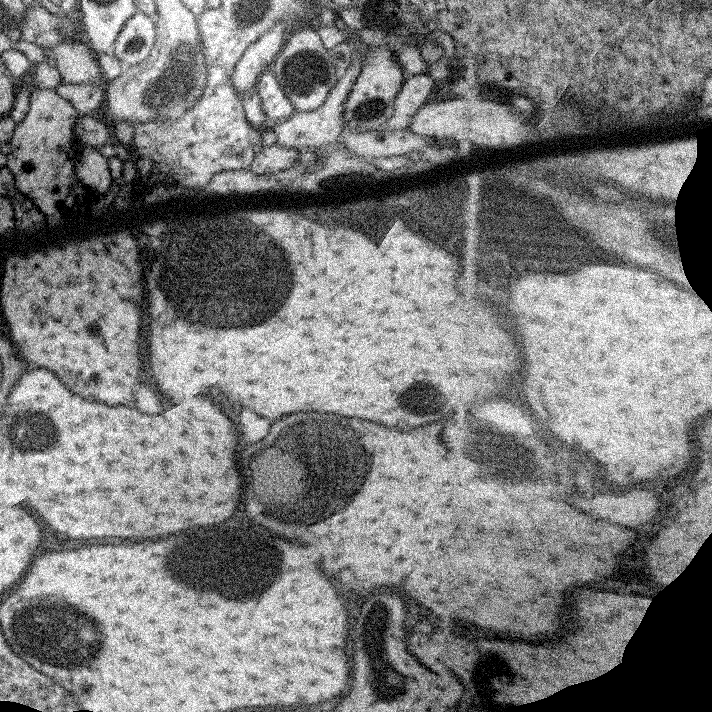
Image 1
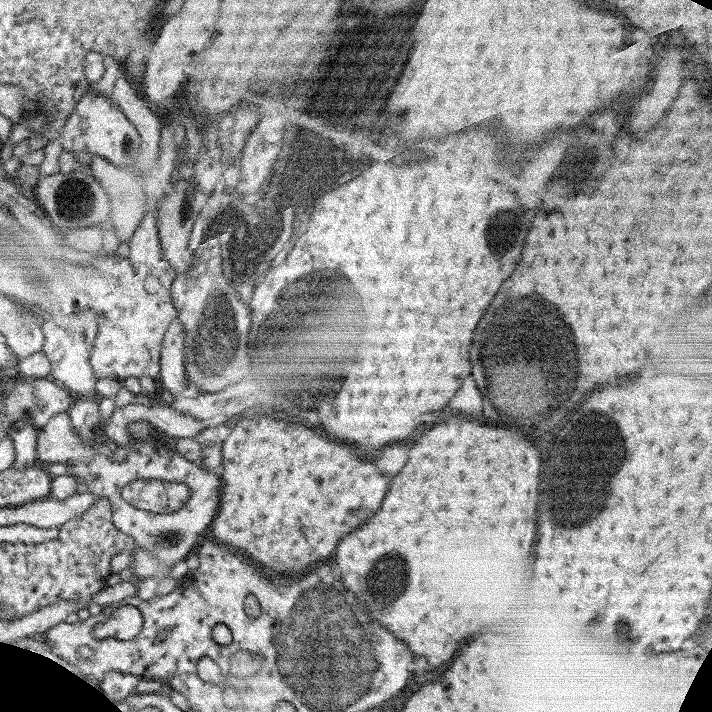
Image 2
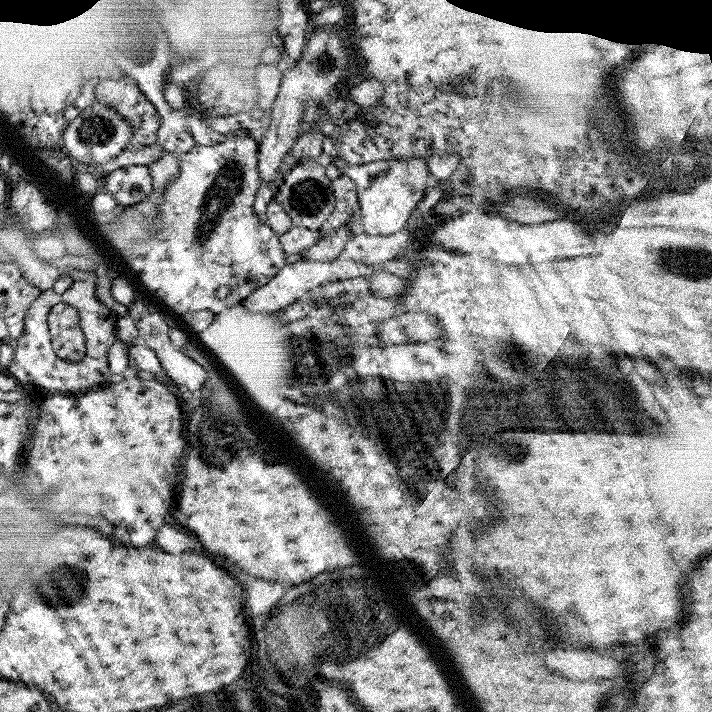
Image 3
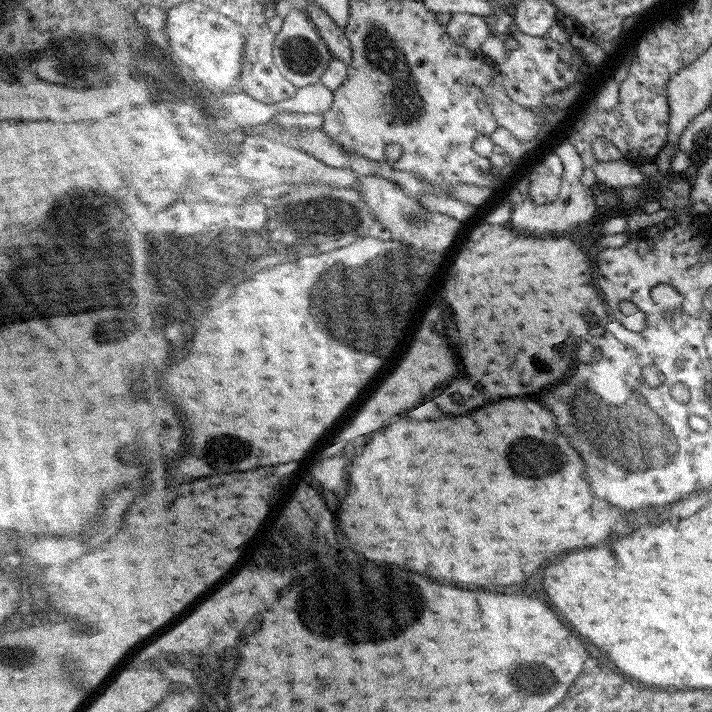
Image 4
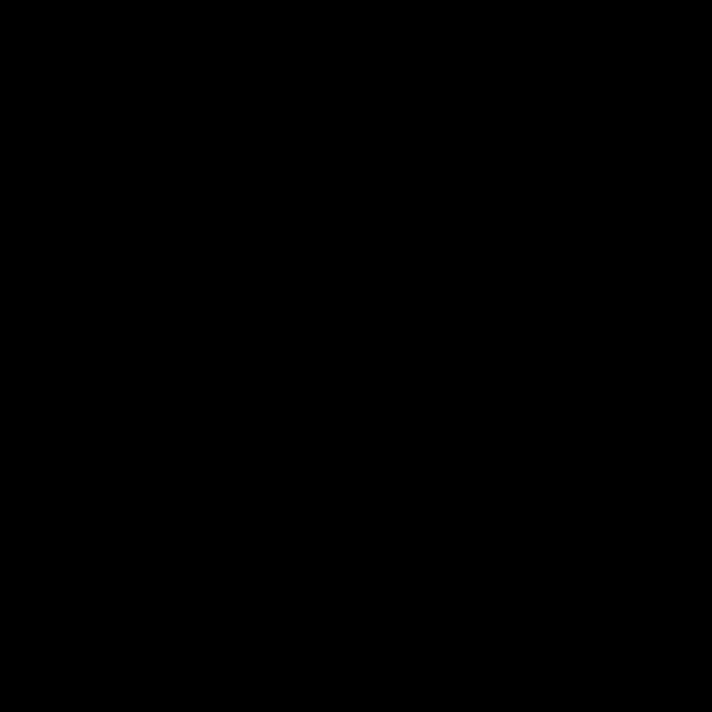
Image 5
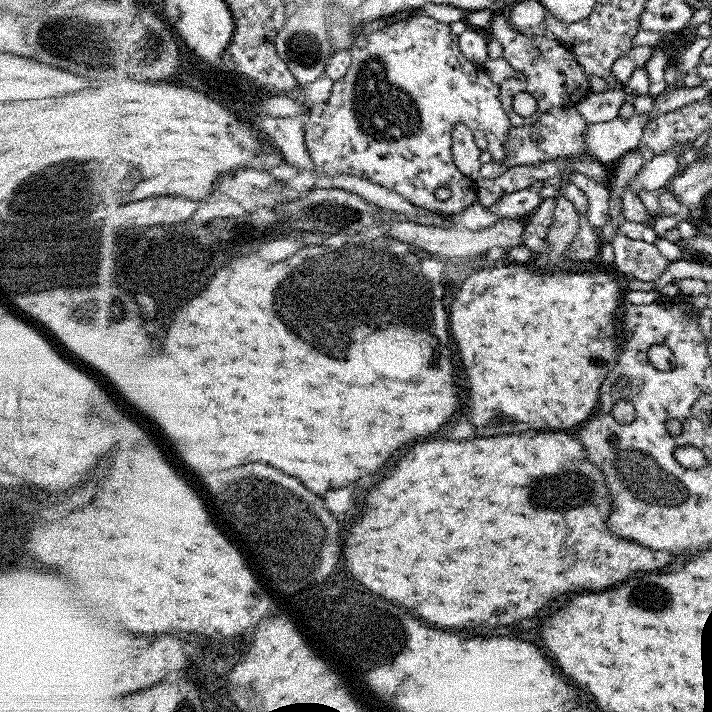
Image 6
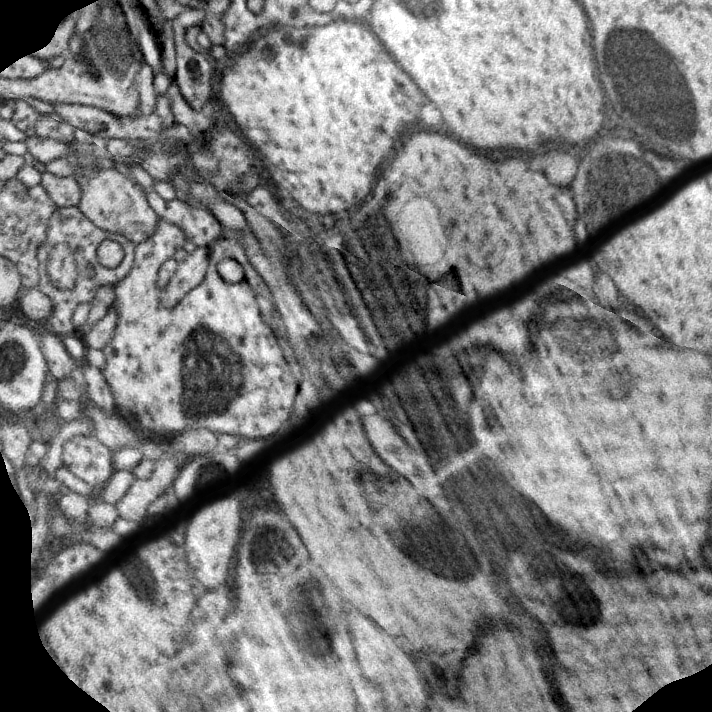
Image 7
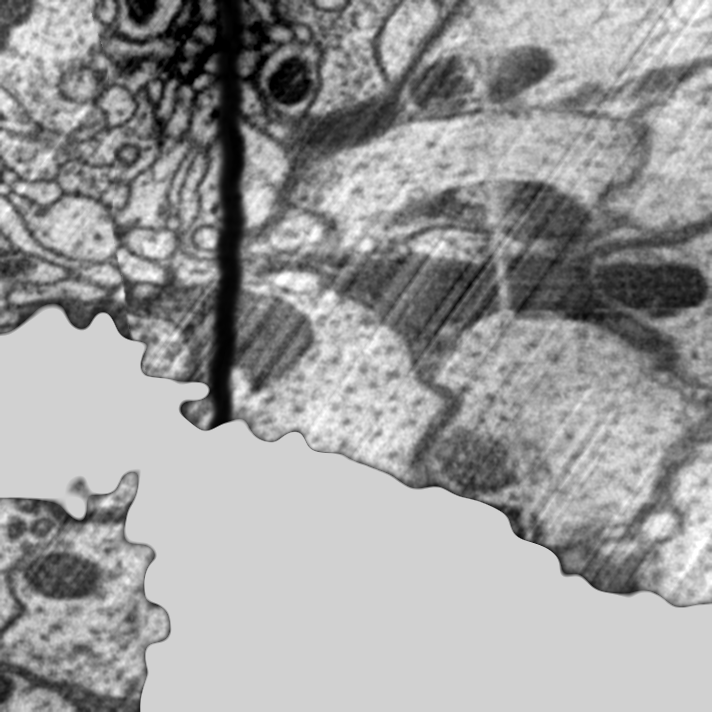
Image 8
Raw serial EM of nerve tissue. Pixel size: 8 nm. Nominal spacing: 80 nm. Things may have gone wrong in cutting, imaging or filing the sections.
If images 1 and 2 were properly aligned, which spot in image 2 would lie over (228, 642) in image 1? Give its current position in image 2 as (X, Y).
(657, 484)

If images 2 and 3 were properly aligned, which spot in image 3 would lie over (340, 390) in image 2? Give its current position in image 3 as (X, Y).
(241, 463)

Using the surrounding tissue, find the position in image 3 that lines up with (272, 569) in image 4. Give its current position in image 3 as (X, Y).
(334, 666)

